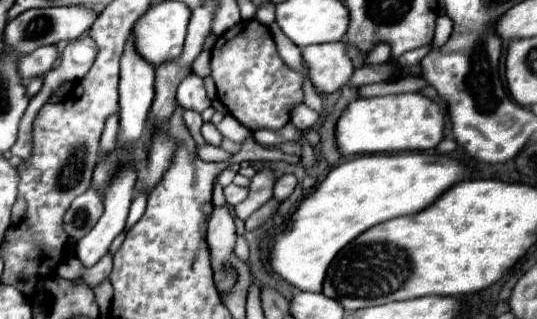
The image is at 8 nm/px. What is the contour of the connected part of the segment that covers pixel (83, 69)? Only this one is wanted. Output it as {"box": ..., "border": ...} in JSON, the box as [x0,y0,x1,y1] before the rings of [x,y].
{"box":[20,35,98,143],"border":[[[88,35],[86,37],[78,37],[76,41],[70,41],[66,45],[66,49],[62,51],[60,67],[52,69],[50,73],[46,73],[40,93],[34,99],[30,99],[28,109],[26,109],[26,113],[24,113],[22,121],[20,121],[20,131],[26,133],[26,135],[22,135],[26,139],[26,143],[30,143],[30,139],[32,139],[32,121],[36,119],[40,107],[46,103],[50,93],[54,89],[58,89],[64,79],[70,79],[70,81],[82,79],[88,73],[88,69],[92,67],[96,53],[98,53],[96,43]]]}

